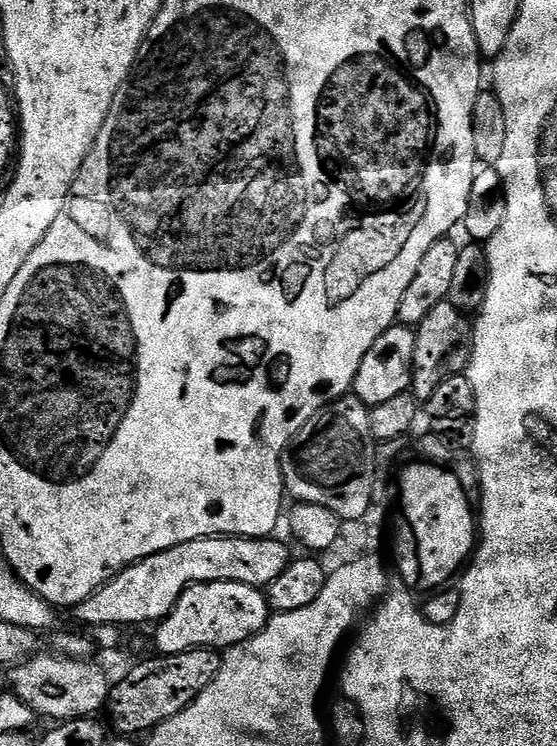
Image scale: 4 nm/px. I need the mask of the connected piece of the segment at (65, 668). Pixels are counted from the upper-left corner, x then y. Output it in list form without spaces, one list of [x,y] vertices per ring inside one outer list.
[[[37,654],[31,656],[22,664],[17,664],[7,673],[8,680],[12,683],[11,695],[17,696],[37,717],[49,716],[52,722],[63,722],[66,720],[76,720],[79,716],[95,717],[96,712],[105,707],[108,703],[110,691],[110,679],[102,669],[92,660],[71,660],[65,656],[55,654]]]

